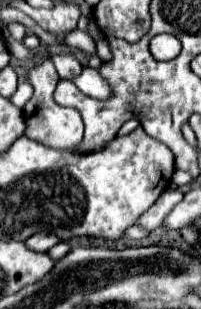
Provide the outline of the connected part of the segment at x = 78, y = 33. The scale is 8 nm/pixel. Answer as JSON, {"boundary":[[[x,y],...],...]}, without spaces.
{"boundary":[[[72,30],[70,34],[66,34],[66,42],[68,42],[68,46],[82,48],[88,56],[96,56],[94,40],[86,32],[82,32],[82,30]]]}

